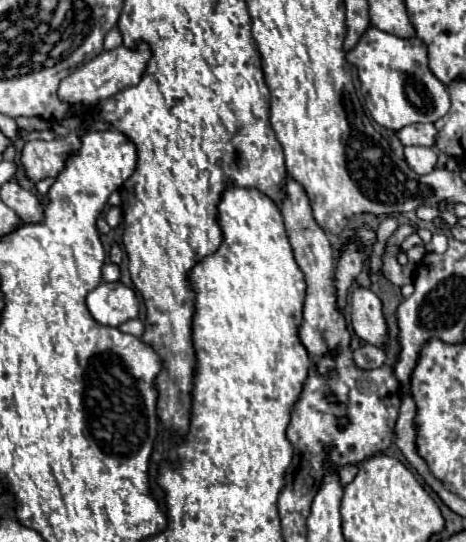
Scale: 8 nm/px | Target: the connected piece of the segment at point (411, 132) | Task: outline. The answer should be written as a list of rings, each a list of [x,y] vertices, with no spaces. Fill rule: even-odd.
[[[411,124],[397,132],[403,146],[435,146],[437,130],[433,124]]]

